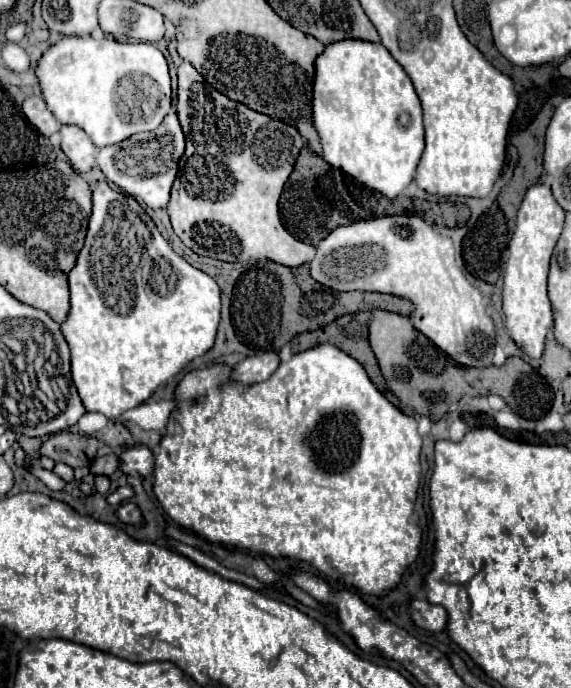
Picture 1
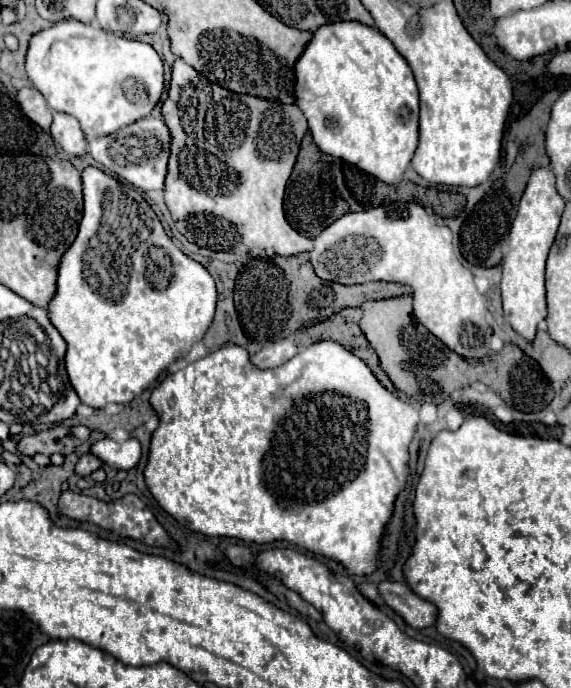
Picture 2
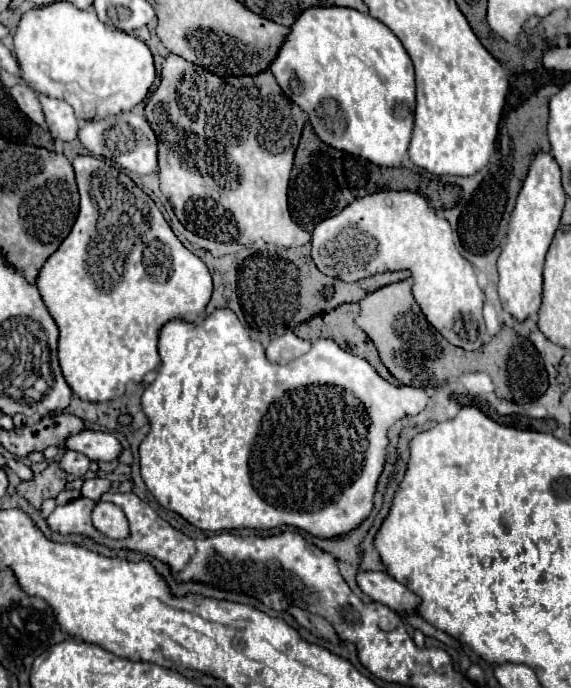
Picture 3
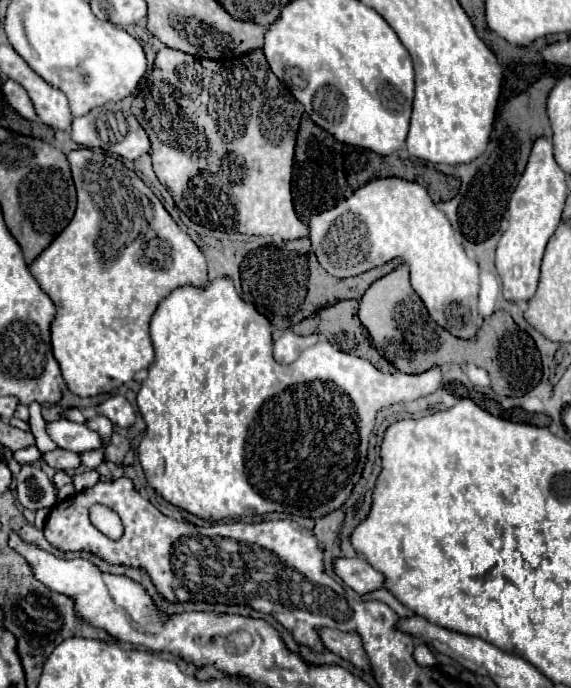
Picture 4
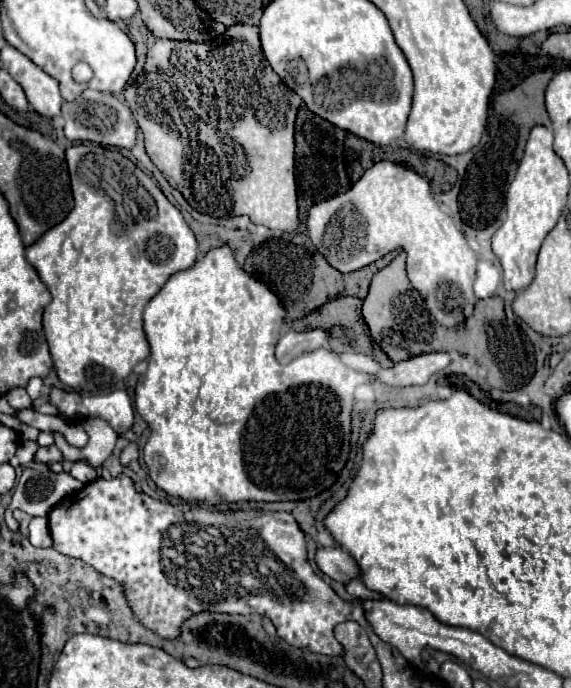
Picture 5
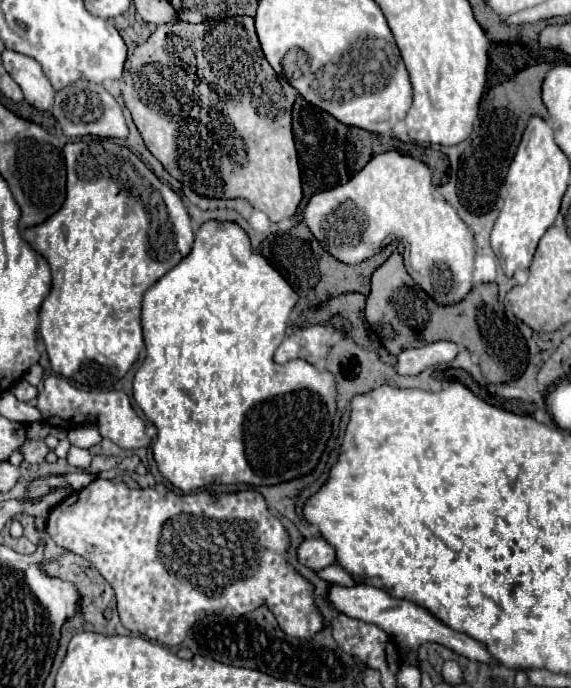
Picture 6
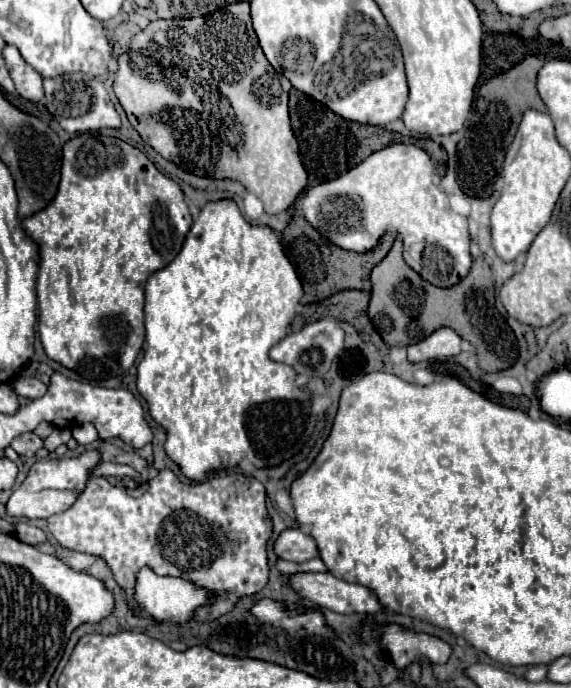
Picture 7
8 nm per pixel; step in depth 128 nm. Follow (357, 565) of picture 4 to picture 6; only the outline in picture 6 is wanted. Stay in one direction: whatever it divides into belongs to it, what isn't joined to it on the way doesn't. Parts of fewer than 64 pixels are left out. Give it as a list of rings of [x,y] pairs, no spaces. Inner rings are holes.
[[[304,538],[296,550],[298,562],[312,568],[312,570],[320,570],[326,568],[330,564],[334,564],[336,556],[334,556],[334,548],[322,540],[322,538]]]

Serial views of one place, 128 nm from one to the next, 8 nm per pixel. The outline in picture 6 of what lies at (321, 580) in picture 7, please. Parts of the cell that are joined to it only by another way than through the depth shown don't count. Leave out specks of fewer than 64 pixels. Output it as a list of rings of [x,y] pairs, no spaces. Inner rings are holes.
[[[330,584],[328,588],[328,602],[334,610],[338,610],[340,614],[346,614],[350,618],[356,618],[356,620],[362,620],[362,622],[370,622],[370,624],[376,624],[380,626],[384,632],[388,632],[394,640],[398,638],[398,644],[402,648],[408,650],[408,664],[416,664],[414,660],[414,652],[420,644],[424,642],[438,642],[470,660],[478,660],[478,662],[490,662],[494,660],[490,656],[490,652],[484,648],[484,644],[472,640],[470,636],[466,634],[460,634],[460,632],[454,632],[452,628],[448,628],[446,624],[442,624],[440,620],[436,620],[426,608],[420,608],[418,604],[412,604],[408,600],[398,600],[398,598],[392,598],[390,594],[386,594],[384,590],[380,588],[374,588],[374,586],[366,586],[366,584],[356,584],[356,586],[340,586],[340,584]]]

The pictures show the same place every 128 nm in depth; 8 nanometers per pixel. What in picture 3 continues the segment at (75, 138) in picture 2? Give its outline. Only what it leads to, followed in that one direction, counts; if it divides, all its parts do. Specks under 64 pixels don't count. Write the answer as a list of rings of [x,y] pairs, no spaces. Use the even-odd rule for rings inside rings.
[[[36,92],[44,116],[46,116],[46,124],[50,128],[50,132],[60,138],[60,140],[74,140],[78,134],[78,120],[74,116],[74,110],[68,102],[58,100],[58,98],[50,98],[42,92]]]

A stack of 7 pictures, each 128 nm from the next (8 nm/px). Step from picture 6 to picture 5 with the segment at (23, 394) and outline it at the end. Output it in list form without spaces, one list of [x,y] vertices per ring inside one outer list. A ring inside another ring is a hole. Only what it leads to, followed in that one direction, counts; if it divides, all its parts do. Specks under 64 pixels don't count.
[[[12,388],[8,394],[6,394],[6,400],[12,408],[30,408],[32,406],[32,400],[26,392],[26,388]]]

